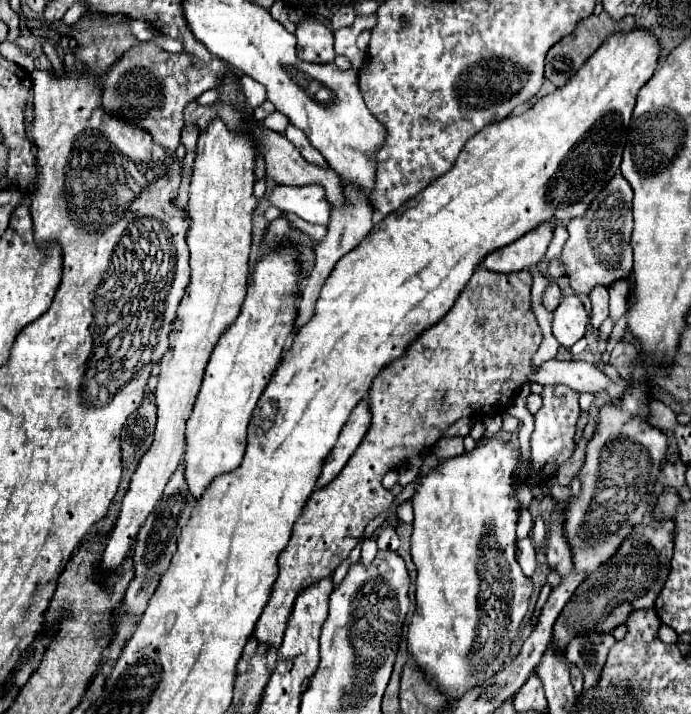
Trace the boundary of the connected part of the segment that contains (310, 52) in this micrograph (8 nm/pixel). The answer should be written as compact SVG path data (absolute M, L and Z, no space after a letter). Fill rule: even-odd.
M307 17L297 25L297 57L307 63L333 63L333 33L319 21Z

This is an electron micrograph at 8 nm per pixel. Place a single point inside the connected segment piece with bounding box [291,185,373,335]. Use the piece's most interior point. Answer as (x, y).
(345, 230)

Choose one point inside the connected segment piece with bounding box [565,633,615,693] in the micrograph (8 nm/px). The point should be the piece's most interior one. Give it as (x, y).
(589, 652)

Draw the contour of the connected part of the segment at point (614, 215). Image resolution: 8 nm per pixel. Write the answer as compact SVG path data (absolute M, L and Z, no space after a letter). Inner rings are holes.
M623 175L613 177L601 191L601 197L593 201L589 213L577 221L569 221L569 239L563 247L561 261L565 265L569 285L575 293L591 293L595 285L611 285L617 279L631 275L631 249L629 233L633 229L633 189Z

